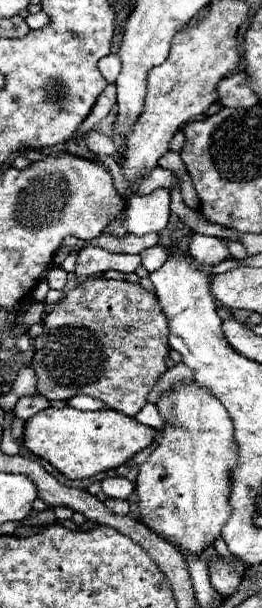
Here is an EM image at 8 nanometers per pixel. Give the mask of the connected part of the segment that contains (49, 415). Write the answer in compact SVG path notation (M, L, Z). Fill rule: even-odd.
M50 406L26 422L24 446L32 454L48 460L66 478L82 480L122 466L134 454L148 448L154 442L154 434L156 434L154 428L144 426L136 418L110 408L84 412L72 406L64 408Z

